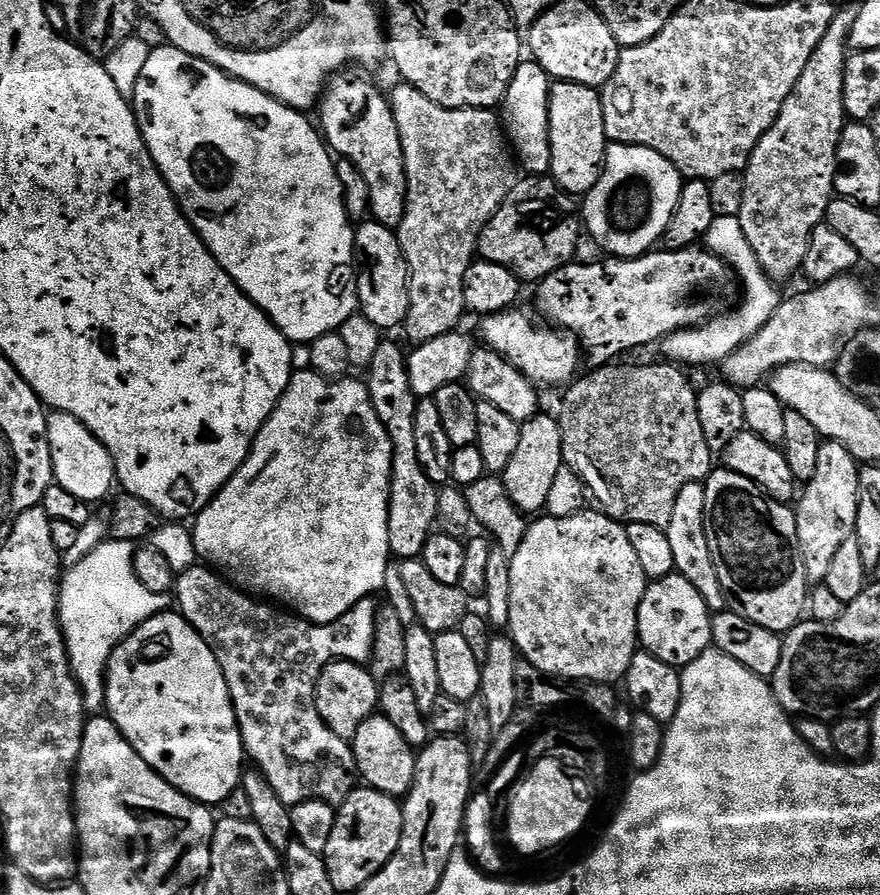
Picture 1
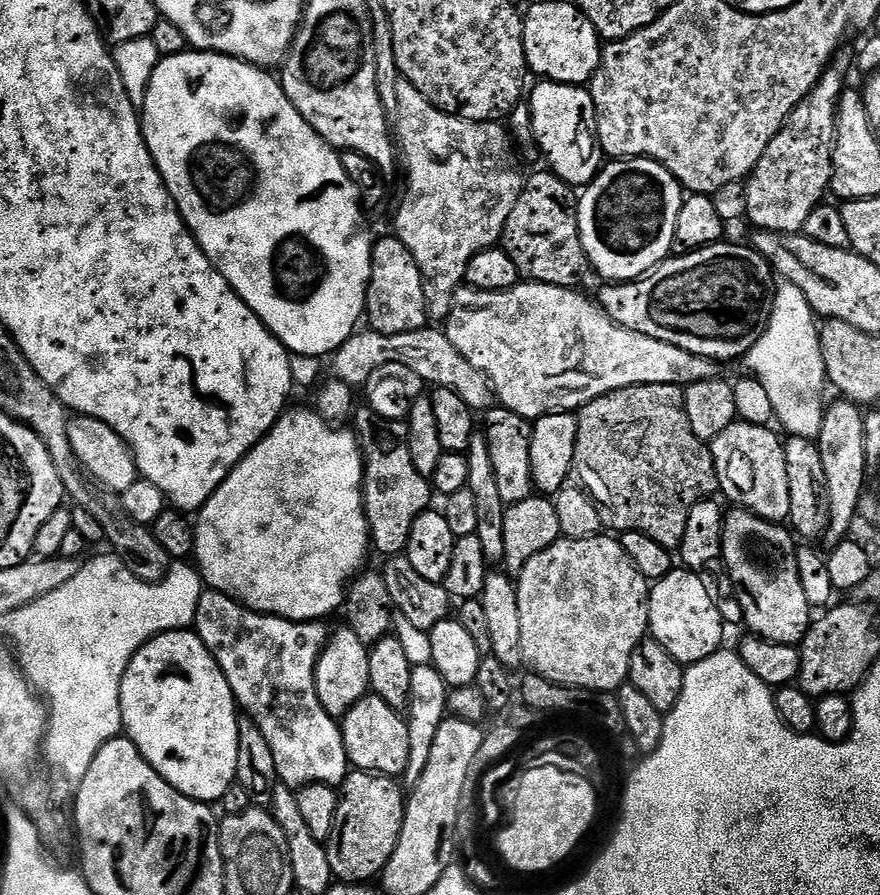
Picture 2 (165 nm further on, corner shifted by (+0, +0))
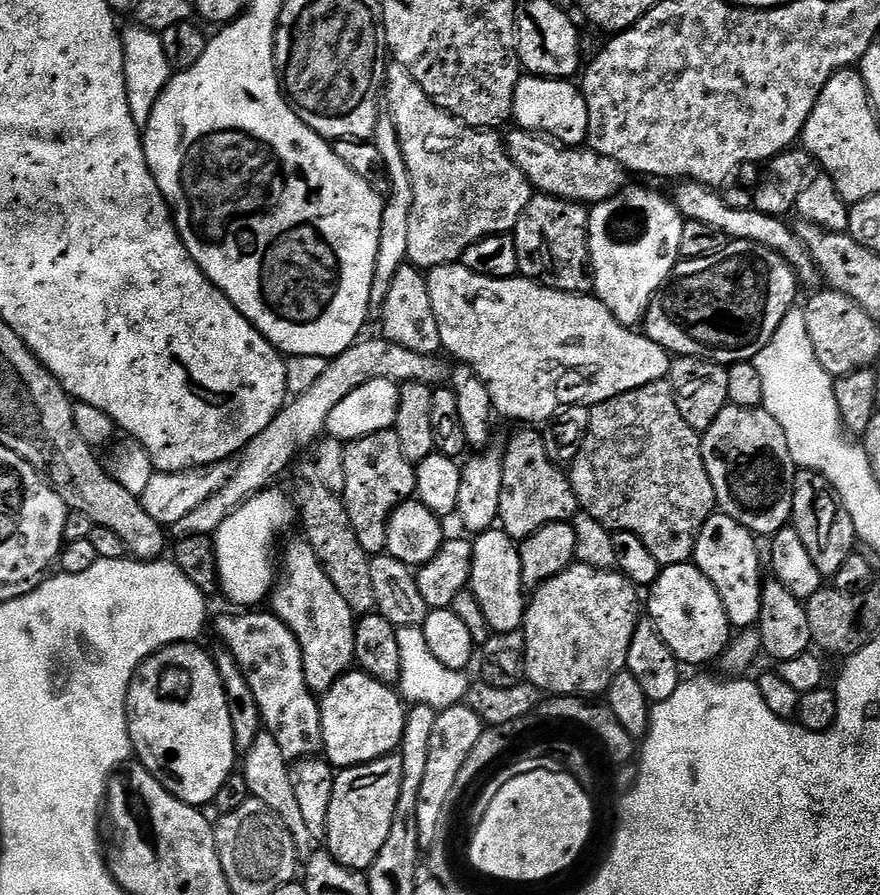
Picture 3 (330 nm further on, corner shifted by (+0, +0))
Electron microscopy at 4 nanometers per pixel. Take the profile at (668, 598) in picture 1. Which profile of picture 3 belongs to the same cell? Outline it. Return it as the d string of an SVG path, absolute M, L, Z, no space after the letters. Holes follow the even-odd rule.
M695 563L669 564L650 589L646 612L662 642L670 646L681 665L708 664L723 656L730 643L730 625L718 590L701 574Z

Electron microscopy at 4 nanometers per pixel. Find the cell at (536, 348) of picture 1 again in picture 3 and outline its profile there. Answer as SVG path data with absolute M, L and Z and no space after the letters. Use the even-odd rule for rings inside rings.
M457 262L454 264L444 264L441 268L431 269L427 273L428 278L428 289L430 290L430 306L434 306L434 318L438 318L438 334L440 335L440 346L441 349L446 353L449 352L453 356L453 361L459 362L461 364L469 364L474 370L474 374L478 374L478 378L482 378L482 382L486 382L486 390L490 390L490 398L492 399L493 409L497 413L500 412L508 420L520 420L516 422L523 422L528 426L540 426L545 422L552 419L557 412L560 411L562 406L567 406L569 404L583 404L585 406L591 406L594 404L601 404L606 402L610 398L614 398L618 394L626 394L630 390L638 390L638 386L646 386L650 382L658 382L659 380L665 379L668 374L669 368L672 367L673 357L666 351L662 346L658 346L658 342L654 342L650 337L644 335L643 331L633 330L627 328L626 325L618 323L613 316L610 314L610 310L606 310L606 306L597 300L595 295L592 294L577 294L574 292L559 292L553 288L547 288L544 284L538 284L534 280L527 278L513 278L510 280L495 280L494 278L486 278L482 274L474 274L474 270L470 270L463 262Z

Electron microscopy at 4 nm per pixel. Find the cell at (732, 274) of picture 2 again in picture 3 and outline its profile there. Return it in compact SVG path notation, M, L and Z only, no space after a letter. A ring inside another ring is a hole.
M733 240L712 256L700 256L696 260L681 259L676 266L674 283L657 292L650 302L642 331L673 357L701 356L725 366L752 362L772 341L778 326L782 326L782 318L786 318L788 311L797 303L796 288L798 281L795 272L778 253L754 242Z

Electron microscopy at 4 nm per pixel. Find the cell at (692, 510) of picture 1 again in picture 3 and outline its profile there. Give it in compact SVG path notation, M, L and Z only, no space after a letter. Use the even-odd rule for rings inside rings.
M717 511L702 526L702 530L696 536L696 545L692 551L692 560L698 571L708 579L718 590L722 598L722 606L726 610L726 618L729 625L736 630L748 630L753 626L759 625L760 611L762 610L762 590L766 583L764 572L760 569L760 560L762 564L762 548L758 545L757 537L742 522L734 522L726 513Z

